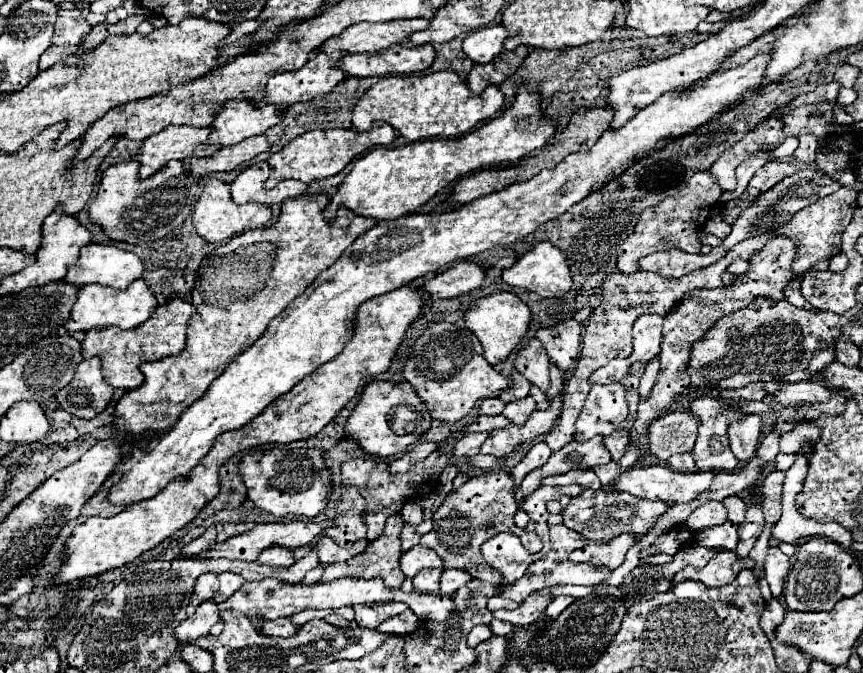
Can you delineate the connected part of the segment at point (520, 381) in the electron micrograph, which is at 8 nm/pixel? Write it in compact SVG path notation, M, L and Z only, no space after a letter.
M512 371L512 385L510 385L508 391L504 391L504 393L500 395L500 399L502 399L504 403L512 403L512 401L516 401L516 399L526 397L528 391L530 391L530 383L528 383L518 371Z

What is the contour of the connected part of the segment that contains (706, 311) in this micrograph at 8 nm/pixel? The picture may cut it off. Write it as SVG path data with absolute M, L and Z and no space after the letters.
M774 237L770 243L762 249L762 253L754 255L750 261L750 269L746 275L736 277L734 285L722 287L722 289L696 289L688 291L688 295L664 317L664 337L662 337L662 351L660 351L660 373L656 379L656 385L652 387L650 395L646 399L640 399L638 403L638 417L630 429L630 447L644 449L642 457L650 457L648 449L648 427L652 419L658 419L660 415L668 413L674 401L688 391L688 375L686 365L690 359L690 347L694 341L698 341L716 319L738 311L740 307L746 307L754 297L772 297L782 299L782 289L788 285L788 281L794 277L790 271L790 263L794 255L794 243L788 237Z

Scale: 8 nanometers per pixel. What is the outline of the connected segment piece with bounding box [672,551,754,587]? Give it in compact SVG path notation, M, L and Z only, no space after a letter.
M720 551L714 559L710 559L710 563L706 567L684 567L684 571L676 573L672 579L672 585L692 579L692 581L700 581L708 587L722 587L728 585L736 579L736 575L742 569L752 569L754 563L752 559L738 559L734 555L734 551Z

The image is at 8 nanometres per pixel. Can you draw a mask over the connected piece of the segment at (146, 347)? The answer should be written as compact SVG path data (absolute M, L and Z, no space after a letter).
M170 299L166 305L160 305L148 321L130 331L122 331L118 327L90 329L86 333L86 339L82 341L82 357L88 359L98 355L102 359L102 375L114 389L136 389L142 385L138 369L140 363L160 361L184 351L188 319L192 317L192 313L194 307L188 301Z

